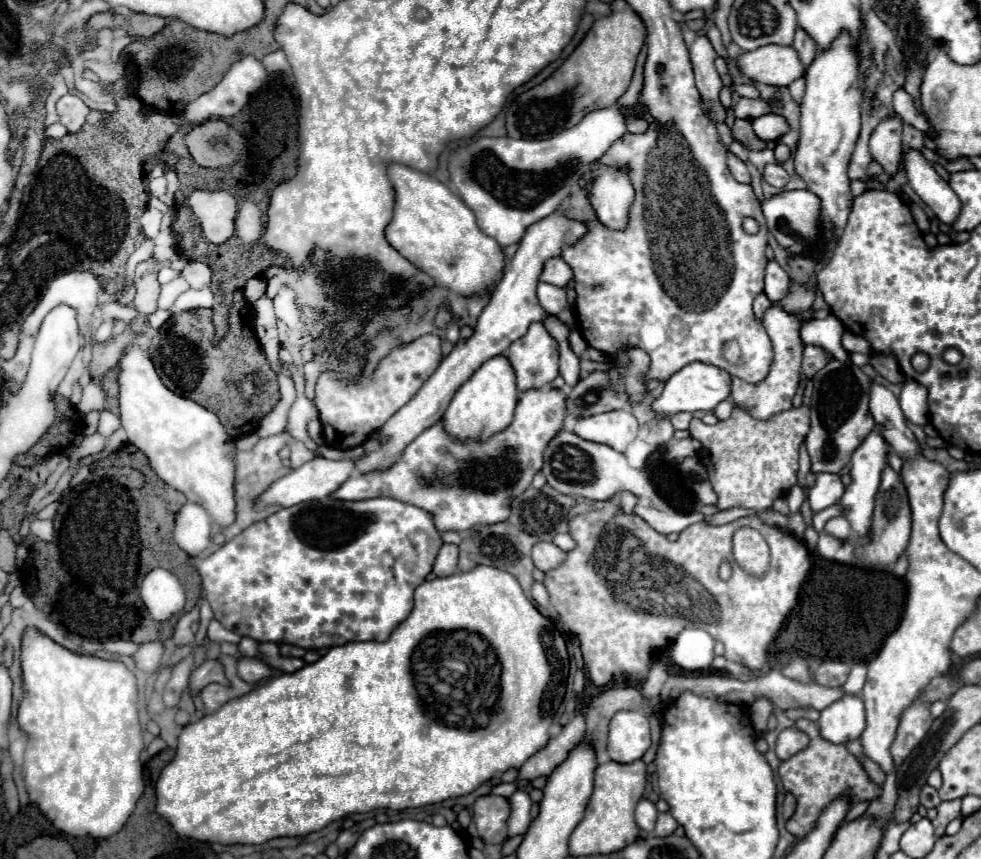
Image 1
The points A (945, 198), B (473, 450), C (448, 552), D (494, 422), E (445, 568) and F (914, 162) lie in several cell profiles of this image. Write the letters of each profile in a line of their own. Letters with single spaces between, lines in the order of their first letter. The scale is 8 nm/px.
A F
B
C E
D

